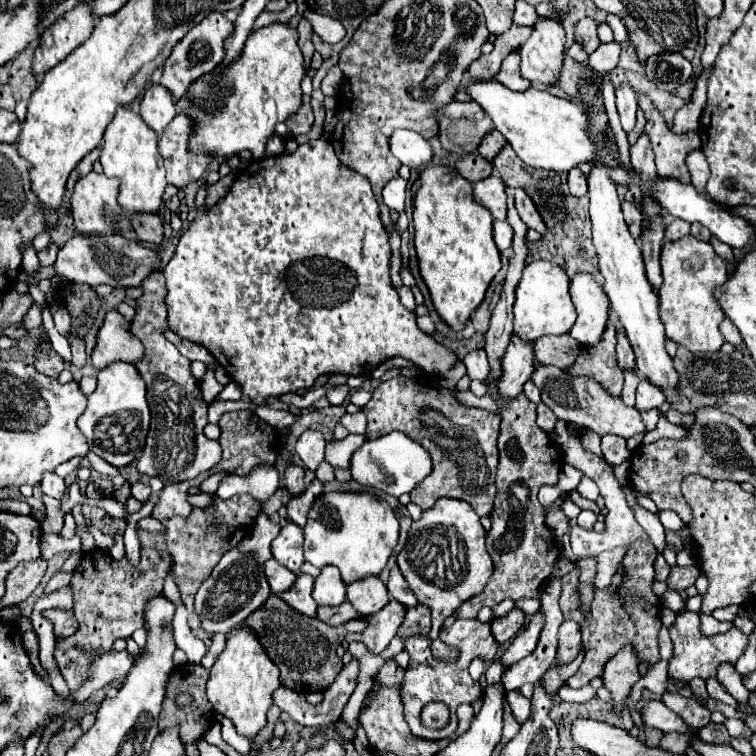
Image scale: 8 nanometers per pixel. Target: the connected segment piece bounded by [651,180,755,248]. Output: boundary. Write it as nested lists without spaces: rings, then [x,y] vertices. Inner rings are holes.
[[[655,180],[653,186],[653,198],[661,204],[663,210],[667,210],[671,216],[675,218],[681,218],[681,220],[687,220],[687,222],[701,222],[703,226],[707,226],[715,238],[719,238],[721,242],[733,246],[733,248],[743,248],[747,244],[755,244],[753,242],[753,236],[755,236],[755,230],[753,226],[743,220],[743,218],[737,218],[737,216],[731,216],[729,212],[723,210],[723,206],[713,206],[705,200],[705,196],[701,196],[691,184],[681,184],[679,180]]]

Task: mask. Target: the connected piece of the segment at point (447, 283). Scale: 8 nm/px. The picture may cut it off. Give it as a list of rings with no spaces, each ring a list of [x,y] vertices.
[[[445,164],[427,166],[421,172],[413,206],[415,250],[421,276],[441,318],[453,330],[461,330],[471,312],[481,304],[489,282],[499,272],[499,250],[511,248],[513,228],[501,220],[493,222],[491,212],[475,202],[473,184]]]

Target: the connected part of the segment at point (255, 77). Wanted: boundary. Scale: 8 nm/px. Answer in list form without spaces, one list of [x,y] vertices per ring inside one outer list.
[[[273,22],[253,30],[243,48],[243,56],[239,56],[235,64],[221,70],[221,74],[203,74],[191,84],[187,96],[183,96],[183,112],[191,114],[197,122],[191,150],[213,156],[233,156],[241,150],[249,150],[255,160],[263,158],[267,138],[275,132],[275,124],[297,112],[301,104],[303,64],[295,28],[289,28],[289,24],[283,22]]]

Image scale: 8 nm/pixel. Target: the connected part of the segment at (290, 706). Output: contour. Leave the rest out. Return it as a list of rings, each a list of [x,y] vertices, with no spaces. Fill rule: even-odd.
[[[351,658],[349,664],[343,666],[337,680],[323,692],[323,702],[313,706],[305,700],[303,694],[291,692],[289,688],[279,688],[273,696],[273,702],[287,712],[293,720],[303,726],[329,726],[339,720],[349,696],[357,686],[359,676],[359,660]]]

